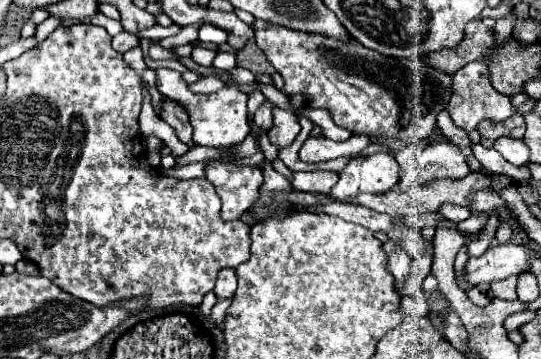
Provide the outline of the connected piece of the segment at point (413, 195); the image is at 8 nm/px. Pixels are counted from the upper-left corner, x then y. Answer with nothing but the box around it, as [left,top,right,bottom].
[353,172,489,216]

